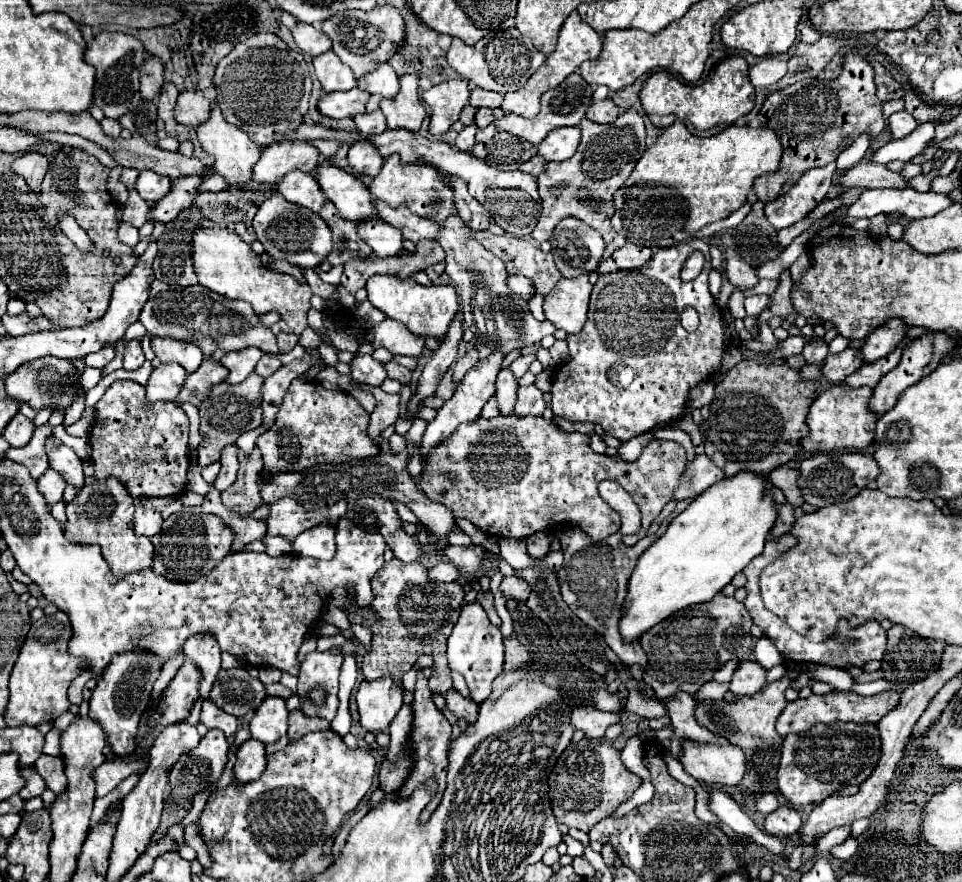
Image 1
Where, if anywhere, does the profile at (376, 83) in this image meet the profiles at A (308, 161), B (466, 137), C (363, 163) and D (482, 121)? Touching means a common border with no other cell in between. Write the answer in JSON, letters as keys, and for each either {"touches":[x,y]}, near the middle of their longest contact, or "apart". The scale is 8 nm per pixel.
{"A":"apart","B":"apart","C":"apart","D":"apart"}

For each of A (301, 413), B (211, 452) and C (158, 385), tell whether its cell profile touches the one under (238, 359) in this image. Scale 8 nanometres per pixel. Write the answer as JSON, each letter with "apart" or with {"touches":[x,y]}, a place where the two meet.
{"A":"apart","B":{"touches":[241,382]},"C":"apart"}

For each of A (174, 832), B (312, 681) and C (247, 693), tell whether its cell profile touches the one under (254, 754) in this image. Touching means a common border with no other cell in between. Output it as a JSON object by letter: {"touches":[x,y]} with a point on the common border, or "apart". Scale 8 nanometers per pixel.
{"A":"apart","B":"apart","C":"apart"}

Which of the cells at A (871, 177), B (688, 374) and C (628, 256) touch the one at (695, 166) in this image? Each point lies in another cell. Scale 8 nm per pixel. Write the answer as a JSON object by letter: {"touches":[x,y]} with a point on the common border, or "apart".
{"A":"apart","B":{"touches":[675,244]},"C":{"touches":[641,245]}}

